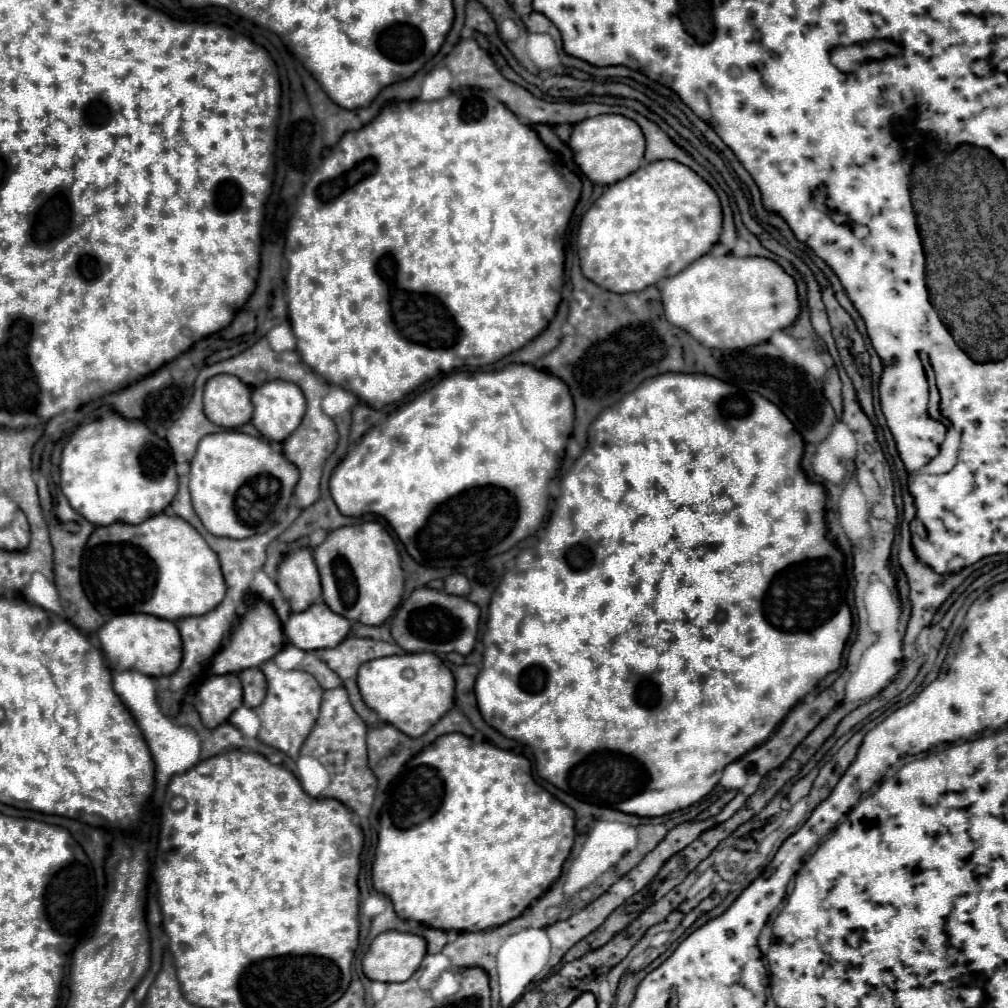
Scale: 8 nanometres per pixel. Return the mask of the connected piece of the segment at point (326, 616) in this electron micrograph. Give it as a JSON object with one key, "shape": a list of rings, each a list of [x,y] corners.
{"shape":[[[313,604],[305,612],[291,614],[283,626],[287,640],[301,650],[319,650],[319,648],[337,646],[349,634],[349,630],[351,630],[351,622],[347,618],[331,612],[325,604]]]}

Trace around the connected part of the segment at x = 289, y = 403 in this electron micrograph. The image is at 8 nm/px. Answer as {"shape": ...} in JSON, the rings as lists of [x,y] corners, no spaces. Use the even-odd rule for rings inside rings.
{"shape":[[[285,380],[265,382],[251,394],[255,406],[251,424],[271,442],[283,442],[305,414],[305,398],[297,384]]]}

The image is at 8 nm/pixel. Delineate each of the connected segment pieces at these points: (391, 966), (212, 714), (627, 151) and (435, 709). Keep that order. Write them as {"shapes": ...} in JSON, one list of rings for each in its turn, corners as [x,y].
{"shapes":[[[[405,932],[379,934],[363,956],[363,974],[377,982],[405,982],[425,958],[427,944],[423,938]]],[[[237,674],[207,676],[199,684],[193,700],[193,706],[207,728],[217,728],[219,724],[227,722],[231,712],[237,710],[241,704],[243,692]]],[[[601,114],[575,124],[569,146],[573,150],[573,162],[579,166],[579,170],[599,186],[615,184],[633,174],[643,164],[645,154],[645,138],[639,126],[619,114]]],[[[427,652],[375,658],[359,668],[359,692],[363,694],[363,702],[367,702],[383,722],[393,724],[409,738],[423,736],[453,708],[453,690],[455,680],[451,670],[435,654]]]]}

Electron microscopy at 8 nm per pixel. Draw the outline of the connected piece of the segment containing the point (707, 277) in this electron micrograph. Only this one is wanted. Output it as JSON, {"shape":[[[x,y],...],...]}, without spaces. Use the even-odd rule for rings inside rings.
{"shape":[[[705,254],[661,284],[661,302],[673,326],[689,332],[707,348],[719,350],[763,344],[773,332],[791,326],[799,314],[795,280],[775,262],[757,256],[713,258]]]}

